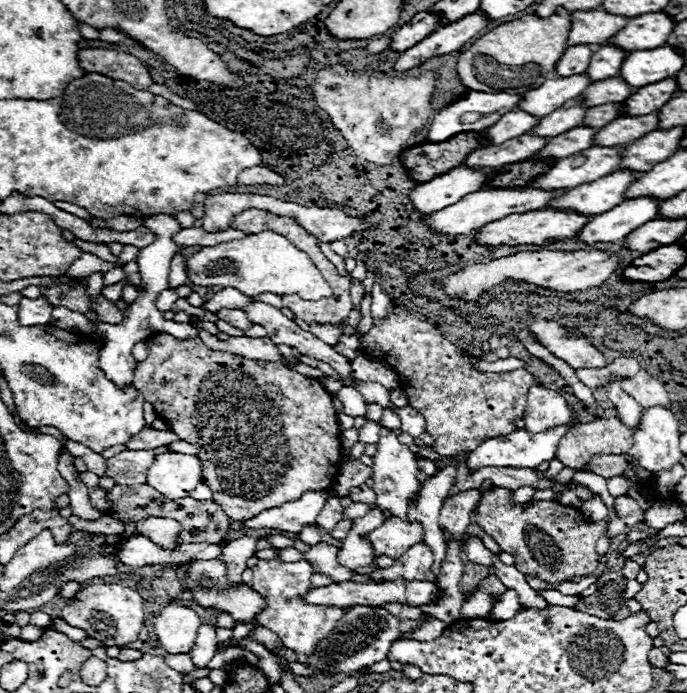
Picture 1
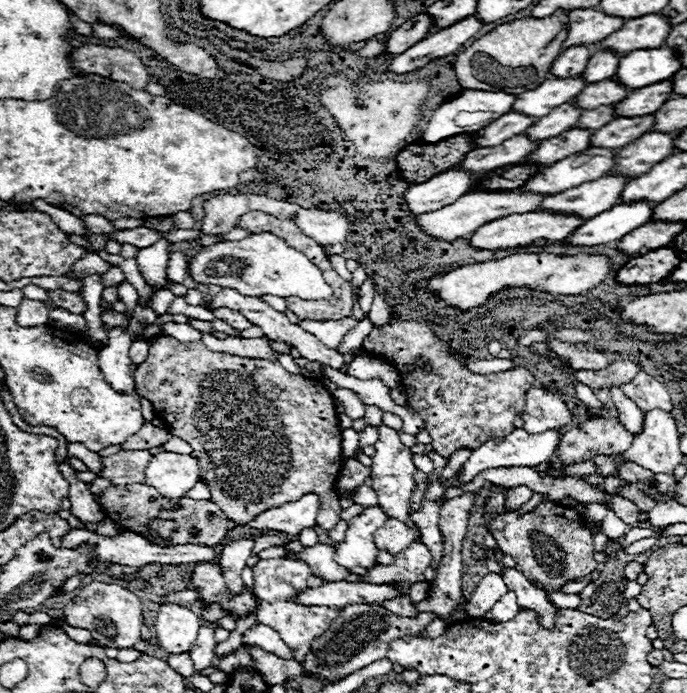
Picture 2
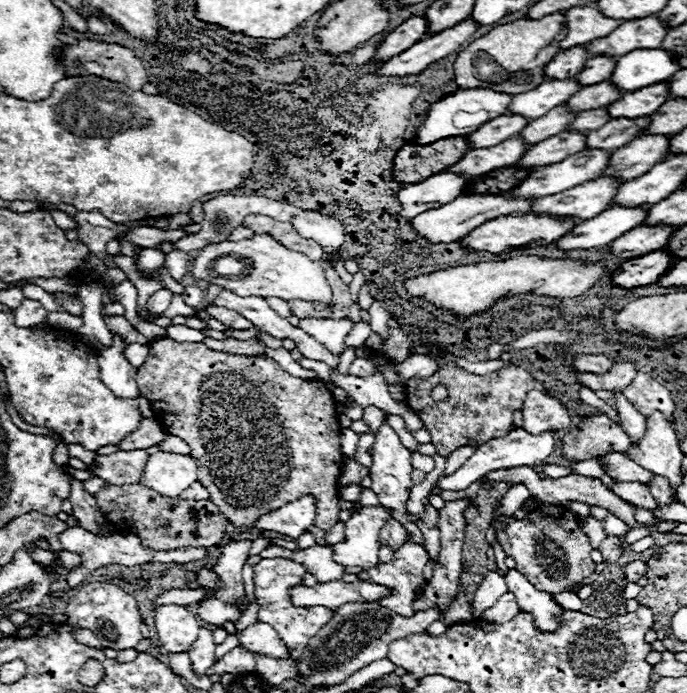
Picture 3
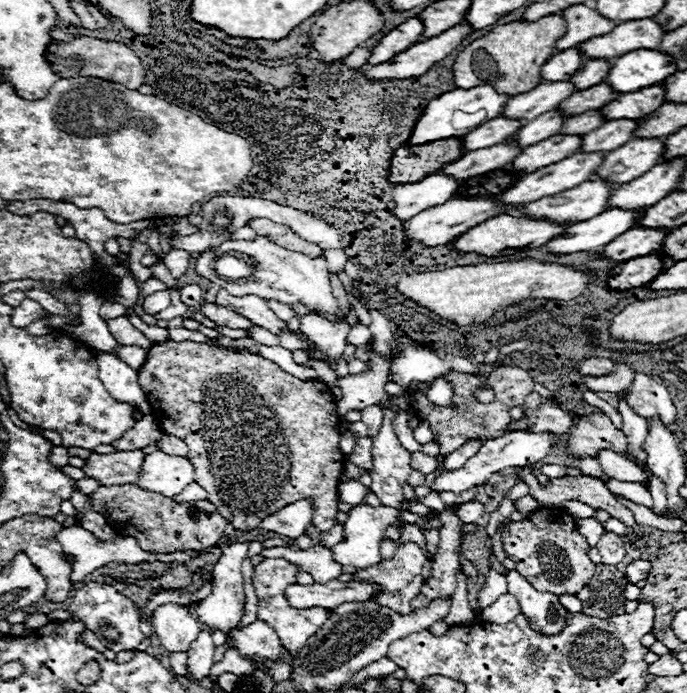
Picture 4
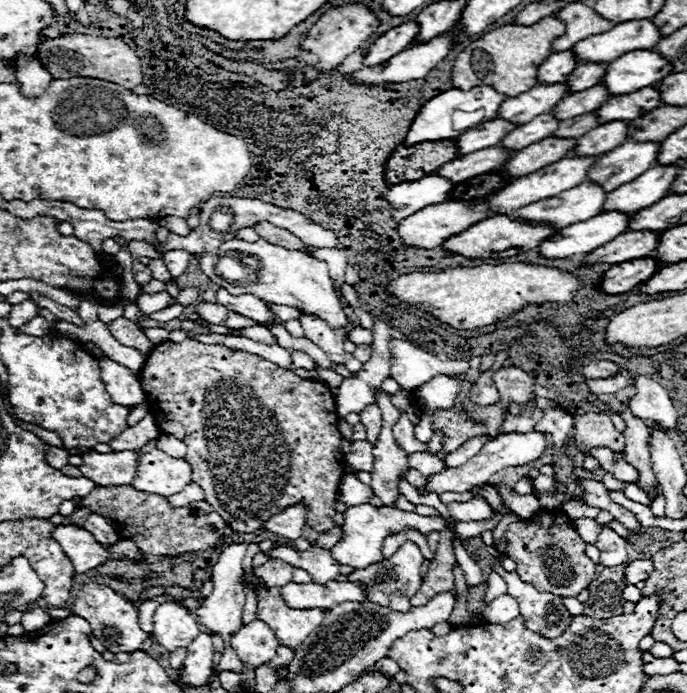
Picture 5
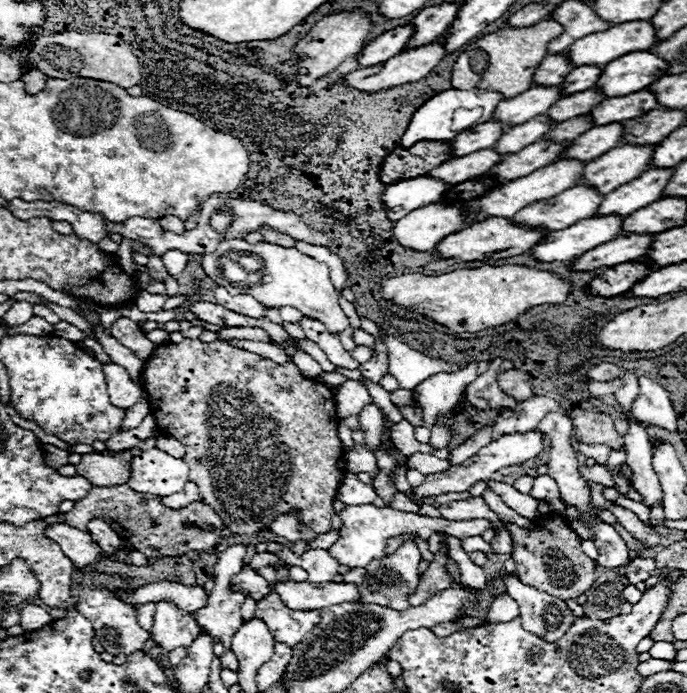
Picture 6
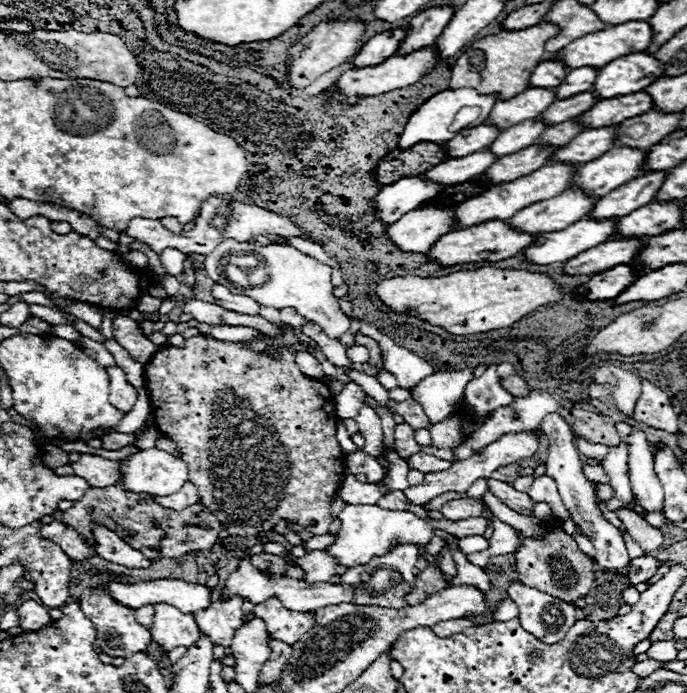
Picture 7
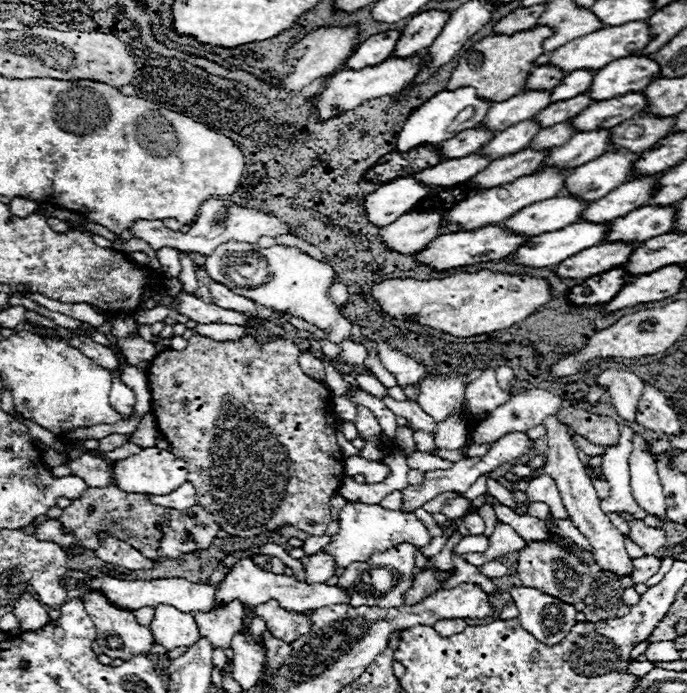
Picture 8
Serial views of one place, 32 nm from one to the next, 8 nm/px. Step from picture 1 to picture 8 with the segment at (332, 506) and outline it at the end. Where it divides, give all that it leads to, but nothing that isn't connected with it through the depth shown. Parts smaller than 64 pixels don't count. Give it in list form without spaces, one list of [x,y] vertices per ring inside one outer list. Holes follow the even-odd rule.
[[[192,336],[188,340],[186,350],[164,350],[160,352],[150,368],[148,368],[148,388],[152,394],[152,408],[154,408],[154,418],[158,424],[158,430],[166,442],[172,444],[172,454],[182,458],[188,464],[188,482],[196,488],[196,502],[200,506],[206,506],[210,514],[216,518],[220,528],[228,532],[230,536],[240,536],[240,538],[254,538],[264,532],[274,532],[280,526],[294,526],[302,532],[308,532],[312,536],[322,536],[326,526],[332,522],[330,516],[330,498],[336,494],[344,480],[344,456],[338,448],[336,442],[336,418],[334,418],[334,402],[332,394],[322,382],[316,382],[308,378],[298,364],[298,356],[302,354],[300,346],[288,338],[282,336],[270,336],[266,340],[254,338],[254,336],[244,336],[240,340],[224,340],[216,342],[204,336]]]

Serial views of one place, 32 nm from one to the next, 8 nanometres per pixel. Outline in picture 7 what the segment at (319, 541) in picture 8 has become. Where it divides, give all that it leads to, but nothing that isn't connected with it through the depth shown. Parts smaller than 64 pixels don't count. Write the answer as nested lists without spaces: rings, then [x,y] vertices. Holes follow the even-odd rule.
[[[332,534],[312,536],[310,540],[306,540],[306,542],[304,542],[304,548],[306,548],[306,552],[310,552],[310,550],[324,550],[326,546],[330,546],[330,544],[332,544],[332,540],[334,540],[334,536],[332,536]]]

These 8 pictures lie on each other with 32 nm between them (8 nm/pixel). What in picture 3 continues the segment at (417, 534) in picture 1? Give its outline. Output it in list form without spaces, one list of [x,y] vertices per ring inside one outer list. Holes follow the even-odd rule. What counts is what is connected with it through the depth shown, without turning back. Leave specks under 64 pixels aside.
[[[388,522],[382,528],[380,534],[380,544],[390,544],[394,550],[398,550],[406,542],[406,530],[400,522]]]

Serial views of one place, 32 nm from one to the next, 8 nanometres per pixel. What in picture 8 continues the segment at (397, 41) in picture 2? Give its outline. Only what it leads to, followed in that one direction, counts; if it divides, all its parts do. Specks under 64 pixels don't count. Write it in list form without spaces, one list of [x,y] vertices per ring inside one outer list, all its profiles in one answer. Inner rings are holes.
[[[388,30],[382,34],[370,36],[368,40],[364,40],[354,48],[354,52],[346,58],[344,66],[350,70],[362,70],[384,62],[392,54],[392,46],[396,46],[398,36],[400,36],[398,30]]]

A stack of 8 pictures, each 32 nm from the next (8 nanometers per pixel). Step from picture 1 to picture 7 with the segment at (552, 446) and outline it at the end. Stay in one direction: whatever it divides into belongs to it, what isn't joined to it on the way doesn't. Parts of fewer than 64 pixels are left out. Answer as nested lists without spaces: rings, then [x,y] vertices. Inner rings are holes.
[[[512,432],[512,434],[506,434],[506,436],[498,438],[494,444],[488,444],[484,448],[484,452],[478,454],[478,456],[454,462],[448,470],[442,470],[442,472],[428,472],[420,486],[410,486],[410,488],[404,490],[404,494],[406,494],[410,504],[422,506],[422,504],[430,502],[432,498],[436,498],[444,492],[466,492],[478,478],[490,478],[492,472],[498,470],[500,466],[514,464],[522,458],[530,458],[530,456],[534,456],[536,450],[538,450],[538,438],[534,438],[530,432]]]

